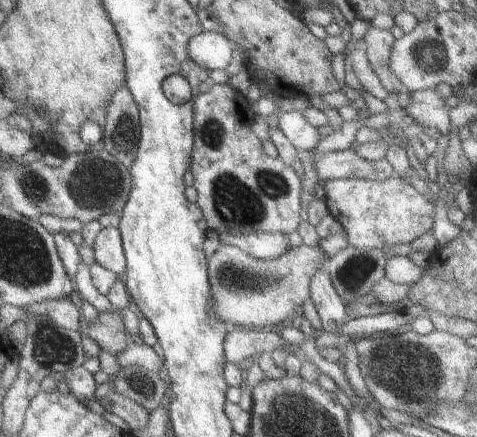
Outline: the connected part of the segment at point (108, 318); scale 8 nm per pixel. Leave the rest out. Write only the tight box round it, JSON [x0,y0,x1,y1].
[82,312,129,355]

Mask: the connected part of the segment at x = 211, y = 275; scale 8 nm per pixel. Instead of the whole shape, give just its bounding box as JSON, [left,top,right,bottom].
[206,242,328,329]

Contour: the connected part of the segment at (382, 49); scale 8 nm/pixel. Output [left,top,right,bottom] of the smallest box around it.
[361,25,402,93]

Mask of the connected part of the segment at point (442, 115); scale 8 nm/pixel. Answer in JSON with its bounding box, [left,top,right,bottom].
[405,89,449,138]

